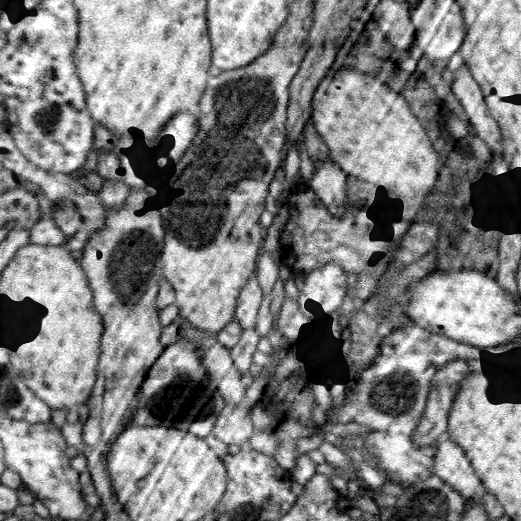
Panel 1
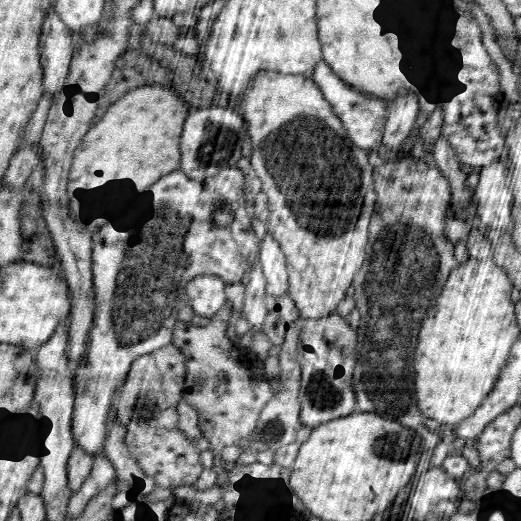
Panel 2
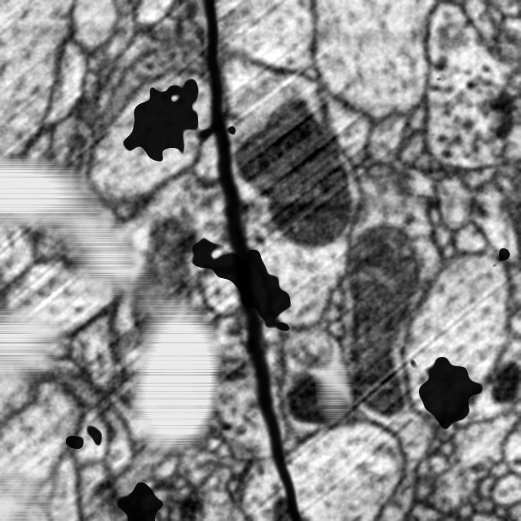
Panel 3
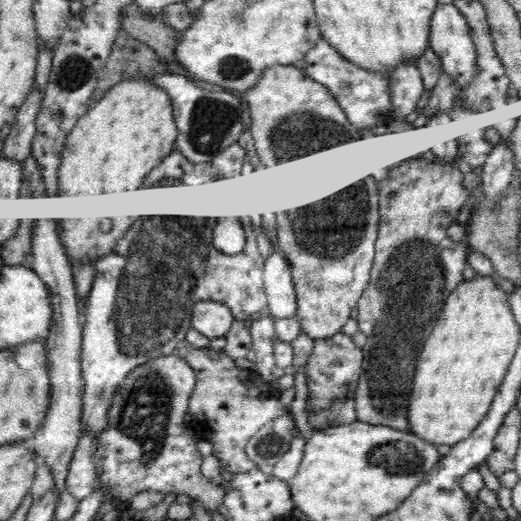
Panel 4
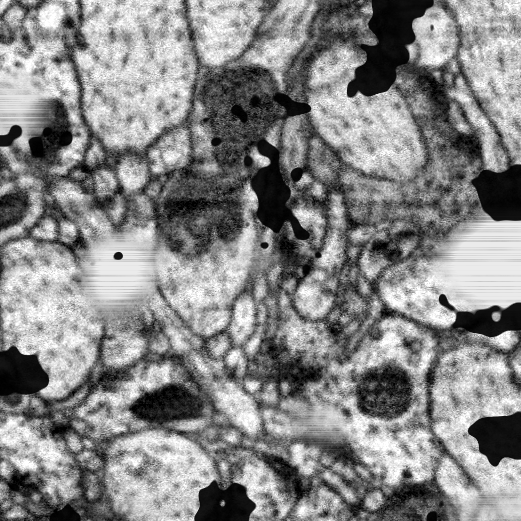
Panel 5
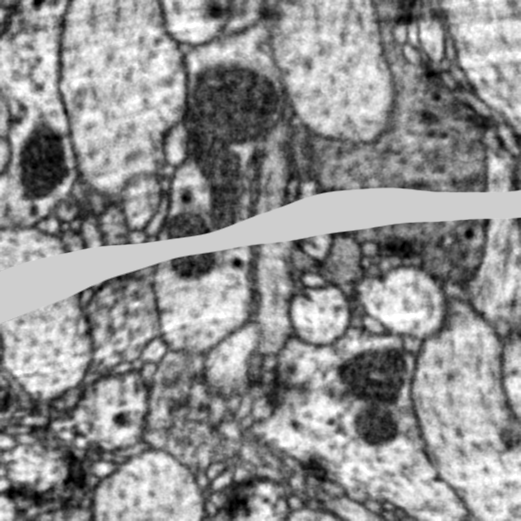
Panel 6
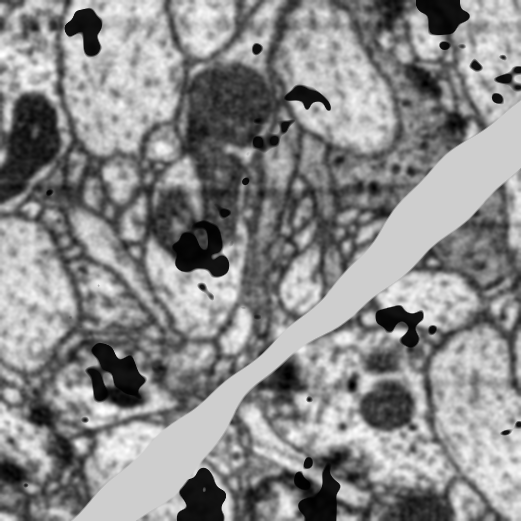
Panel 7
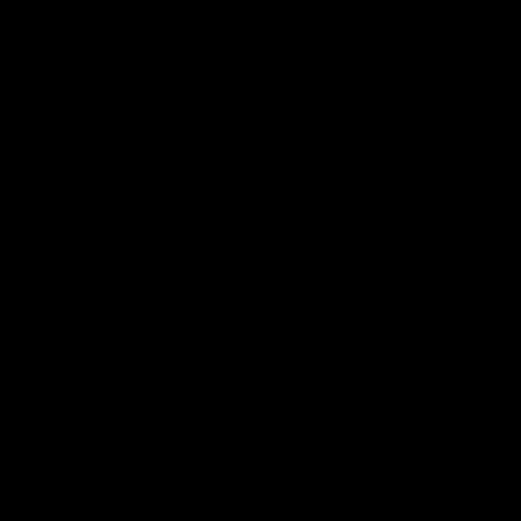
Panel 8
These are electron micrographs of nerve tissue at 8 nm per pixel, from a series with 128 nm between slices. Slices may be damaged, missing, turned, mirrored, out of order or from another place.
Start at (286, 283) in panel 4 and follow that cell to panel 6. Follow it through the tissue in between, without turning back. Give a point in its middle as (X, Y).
(226, 370)

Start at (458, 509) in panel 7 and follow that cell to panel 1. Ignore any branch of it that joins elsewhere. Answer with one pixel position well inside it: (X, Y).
(452, 463)

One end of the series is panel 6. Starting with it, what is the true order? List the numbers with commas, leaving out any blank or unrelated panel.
6, 7, 5, 1, 3, 2, 4

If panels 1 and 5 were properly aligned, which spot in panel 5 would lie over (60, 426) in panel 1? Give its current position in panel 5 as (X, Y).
(61, 422)

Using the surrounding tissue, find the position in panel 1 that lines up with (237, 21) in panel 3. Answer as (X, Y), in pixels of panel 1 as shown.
(276, 27)

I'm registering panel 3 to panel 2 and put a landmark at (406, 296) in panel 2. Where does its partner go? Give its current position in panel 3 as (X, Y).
(393, 298)

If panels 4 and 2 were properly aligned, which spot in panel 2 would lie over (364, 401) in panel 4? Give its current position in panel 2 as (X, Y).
(361, 383)

